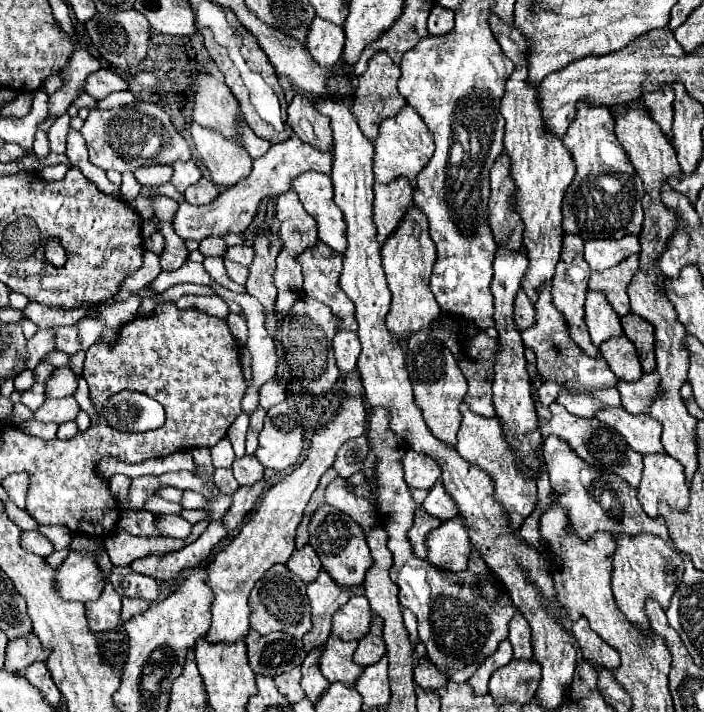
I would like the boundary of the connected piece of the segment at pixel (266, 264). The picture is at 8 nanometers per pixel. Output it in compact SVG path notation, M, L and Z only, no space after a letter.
M257 230L255 240L255 260L249 268L249 280L247 280L247 292L255 296L265 310L265 328L269 336L277 338L277 314L275 314L275 298L277 290L273 284L273 272L275 272L275 258L283 248L283 242L277 234L267 230Z

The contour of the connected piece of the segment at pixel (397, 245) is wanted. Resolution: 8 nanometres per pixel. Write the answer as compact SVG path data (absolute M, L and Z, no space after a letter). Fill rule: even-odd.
M413 206L403 218L403 222L399 224L399 228L395 230L395 234L381 248L383 270L393 296L391 310L387 314L387 328L391 328L391 332L399 340L407 340L413 332L419 332L431 326L441 314L439 304L435 302L435 296L429 290L429 276L435 264L435 258L437 254L435 254L435 244L429 236L427 218L417 206Z

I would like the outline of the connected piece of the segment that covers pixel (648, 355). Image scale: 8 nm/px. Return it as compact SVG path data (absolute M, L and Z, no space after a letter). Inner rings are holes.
M629 312L627 316L621 318L623 324L623 332L625 336L635 344L637 354L639 354L639 362L643 366L645 372L653 372L655 370L655 352L653 352L653 326L643 320L641 316Z

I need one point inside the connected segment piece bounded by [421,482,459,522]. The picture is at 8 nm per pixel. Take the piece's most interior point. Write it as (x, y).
(438, 504)

